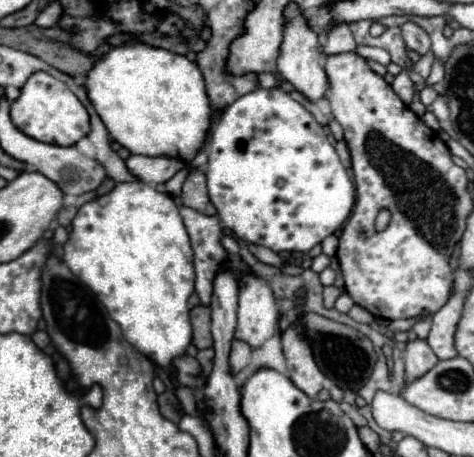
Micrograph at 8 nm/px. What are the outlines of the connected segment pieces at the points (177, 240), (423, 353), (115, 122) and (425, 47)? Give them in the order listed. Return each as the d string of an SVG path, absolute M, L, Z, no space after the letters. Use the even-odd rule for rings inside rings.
M140 180L116 184L112 192L86 202L78 210L72 220L70 238L64 244L62 260L104 304L110 318L118 322L128 344L162 368L172 368L172 360L184 356L186 348L192 344L188 298L194 292L194 252L172 196Z
M422 340L408 342L404 350L404 366L406 366L404 382L414 382L414 378L422 378L422 374L426 374L436 362L438 358L426 342Z
M140 42L112 48L88 72L86 90L110 136L130 154L178 158L188 166L206 142L212 108L202 72L186 56Z
M404 24L402 38L404 38L406 48L418 52L420 56L424 56L430 50L430 38L418 24Z

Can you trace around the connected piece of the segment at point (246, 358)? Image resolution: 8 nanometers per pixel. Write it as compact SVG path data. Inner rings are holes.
M234 340L232 342L232 352L230 352L230 366L232 366L232 372L240 372L242 368L246 368L250 364L250 358L252 358L252 348L242 342L242 340Z

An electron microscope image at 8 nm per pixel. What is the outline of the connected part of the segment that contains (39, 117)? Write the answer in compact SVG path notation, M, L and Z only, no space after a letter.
M34 72L20 90L20 98L12 102L10 108L12 122L26 136L56 144L56 146L74 146L80 138L90 132L90 116L82 102L68 90L68 86L46 72Z

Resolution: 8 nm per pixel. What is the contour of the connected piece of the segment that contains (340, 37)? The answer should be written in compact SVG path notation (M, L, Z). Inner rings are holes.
M330 26L330 30L326 30L326 38L328 38L324 44L326 56L334 56L342 52L356 52L358 44L354 42L354 36L348 26Z

